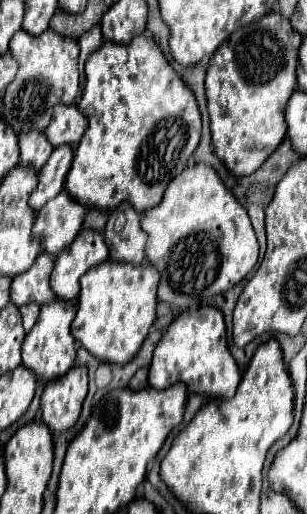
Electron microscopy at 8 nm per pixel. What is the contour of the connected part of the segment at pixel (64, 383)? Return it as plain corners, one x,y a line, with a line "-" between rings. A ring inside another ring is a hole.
72,367
62,379
54,379
44,387
40,399
42,421
52,433
74,427
80,417
84,397
88,393
88,369

